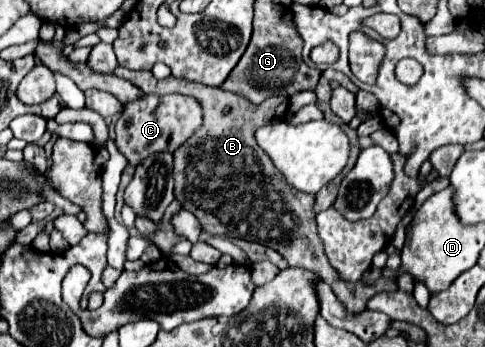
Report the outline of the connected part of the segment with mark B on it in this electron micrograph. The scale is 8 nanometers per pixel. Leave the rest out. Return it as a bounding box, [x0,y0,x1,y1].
[113,67,397,313]

